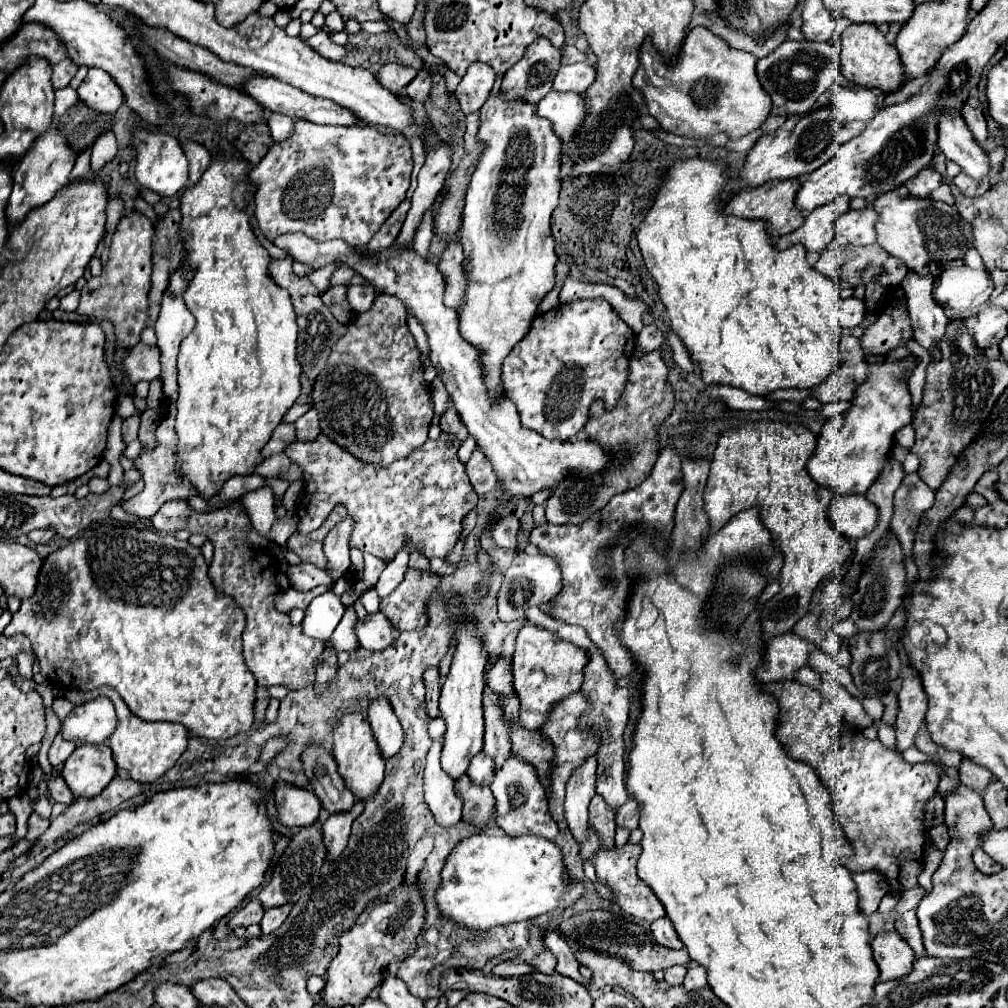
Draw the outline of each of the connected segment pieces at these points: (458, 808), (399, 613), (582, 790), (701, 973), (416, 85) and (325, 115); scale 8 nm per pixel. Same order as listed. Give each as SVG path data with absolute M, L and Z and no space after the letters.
M442 738L434 740L424 770L424 794L434 818L442 826L452 826L462 818L462 798L456 794L456 780L440 766Z
M408 570L402 584L382 598L382 612L388 616L396 630L420 630L424 628L424 600L440 584L440 576Z
M588 756L566 782L566 800L564 800L564 816L570 826L572 836L580 836L584 832L584 824L588 824L588 804L594 796L596 784L596 756Z
M692 966L692 968L688 968L688 974L686 974L682 986L684 986L688 992L704 988L704 986L706 986L706 968L704 968L704 966Z
M420 70L418 76L404 90L410 98L414 98L418 102L424 102L428 98L428 92L430 92L430 72Z
M258 76L256 80L248 80L248 84L244 84L244 94L252 96L266 110L282 112L282 114L288 114L292 118L302 118L302 120L308 120L312 124L330 124L330 126L354 126L354 124L360 124L358 116L352 110L340 108L332 100L310 96L310 94L302 92L300 88L294 88L290 84L284 84L284 82L276 80L276 78L262 78L262 76Z

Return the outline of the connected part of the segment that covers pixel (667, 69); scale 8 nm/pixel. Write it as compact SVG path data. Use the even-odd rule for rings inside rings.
M696 26L684 40L682 54L674 64L666 64L662 56L656 52L650 40L644 42L640 50L640 66L634 74L636 88L644 94L650 116L654 116L666 132L684 136L684 138L712 138L714 134L726 134L730 140L738 140L754 130L758 130L770 116L772 116L772 98L760 86L756 76L756 62L754 54L736 50L728 46L726 40L712 34L704 26Z

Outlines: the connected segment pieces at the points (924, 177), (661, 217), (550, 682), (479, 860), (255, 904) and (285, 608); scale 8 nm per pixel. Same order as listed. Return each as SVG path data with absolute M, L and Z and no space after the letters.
M922 168L914 178L906 182L908 190L916 198L902 198L896 190L890 190L874 200L874 208L878 210L880 218L876 222L878 244L892 256L904 260L908 270L920 274L934 274L932 258L942 258L942 264L950 258L946 256L964 256L968 250L968 224L960 218L956 208L948 206L946 202L926 198L934 188L938 188L942 176L934 168Z
M700 158L676 162L668 170L668 174L662 182L662 188L656 196L656 202L654 202L652 210L648 212L646 220L642 222L642 226L638 230L638 246L642 250L648 272L652 274L652 278L658 284L658 296L666 308L666 316L670 320L670 326L672 326L674 334L682 340L682 344L686 346L692 362L696 362L702 368L702 380L706 386L724 386L726 384L726 386L742 388L742 390L756 394L756 396L766 396L778 388L804 388L804 390L808 390L812 386L818 386L818 384L826 382L826 378L832 372L838 370L840 360L842 360L842 356L838 354L840 352L840 332L834 332L828 326L828 314L830 314L834 302L840 300L838 288L828 276L822 276L820 272L816 272L808 266L806 250L802 244L796 244L788 250L778 252L774 246L770 246L768 236L764 236L764 224L760 224L758 220L740 220L736 216L724 216L724 210L718 202L718 194L724 188L726 180L728 180L728 166L724 162L700 160Z
M526 624L516 638L514 648L514 690L520 700L520 720L528 730L538 730L554 704L568 694L578 692L584 682L584 666L588 664L588 650L558 638L554 632Z
M484 832L478 836L470 836L468 840L462 840L452 856L446 860L446 866L442 870L442 884L436 892L438 908L444 916L452 918L464 928L488 932L494 926L520 922L520 920L532 920L536 916L548 914L558 908L572 906L578 898L582 898L586 888L582 882L578 882L572 874L566 876L566 864L562 848L546 838L540 836L506 836L500 832Z
M250 900L250 902L246 904L246 908L242 908L242 910L238 910L238 912L234 914L234 918L230 920L230 928L234 930L234 928L238 928L238 926L260 924L262 916L264 916L262 904L260 904L258 900Z
M316 586L314 590L310 592L298 592L293 588L289 588L285 593L279 593L275 598L275 607L280 612L289 612L294 608L300 608L300 610L306 610L306 606L310 604L310 600L322 592L326 592L328 588L326 586Z

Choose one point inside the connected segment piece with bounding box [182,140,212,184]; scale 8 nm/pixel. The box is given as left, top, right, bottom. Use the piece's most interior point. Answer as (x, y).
(199, 158)

